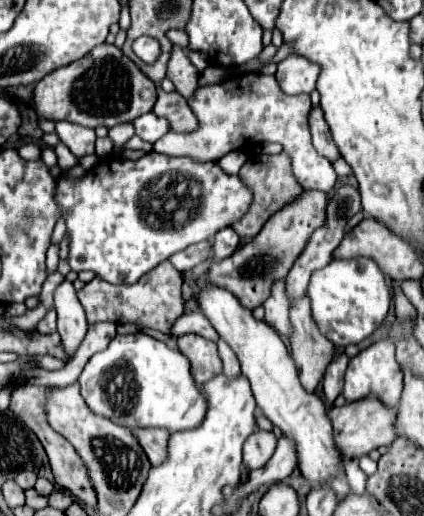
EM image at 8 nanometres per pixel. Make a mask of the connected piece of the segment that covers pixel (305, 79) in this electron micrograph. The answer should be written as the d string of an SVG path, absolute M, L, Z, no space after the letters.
M286 57L278 63L276 81L286 95L312 93L316 89L318 65L304 61L302 57Z

